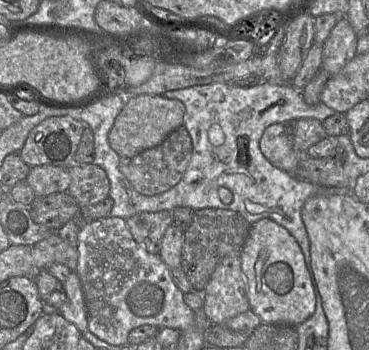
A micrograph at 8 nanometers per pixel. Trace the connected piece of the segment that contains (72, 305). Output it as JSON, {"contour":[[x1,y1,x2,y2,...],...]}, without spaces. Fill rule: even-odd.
{"contour":[[71,271,62,284,66,293,66,301,61,308,57,309,58,312,68,322,74,324,81,334,89,331,87,309,80,278,75,271]]}

